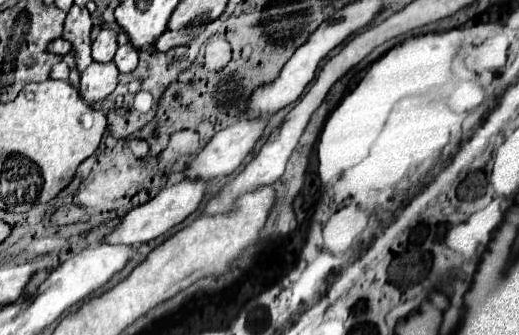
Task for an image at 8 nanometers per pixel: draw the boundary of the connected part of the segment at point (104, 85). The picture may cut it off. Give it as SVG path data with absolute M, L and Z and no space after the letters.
M93 62L83 74L81 74L81 96L85 102L95 102L95 100L103 100L107 98L115 86L117 86L117 76L119 70L115 68L113 62L101 64L101 62Z

